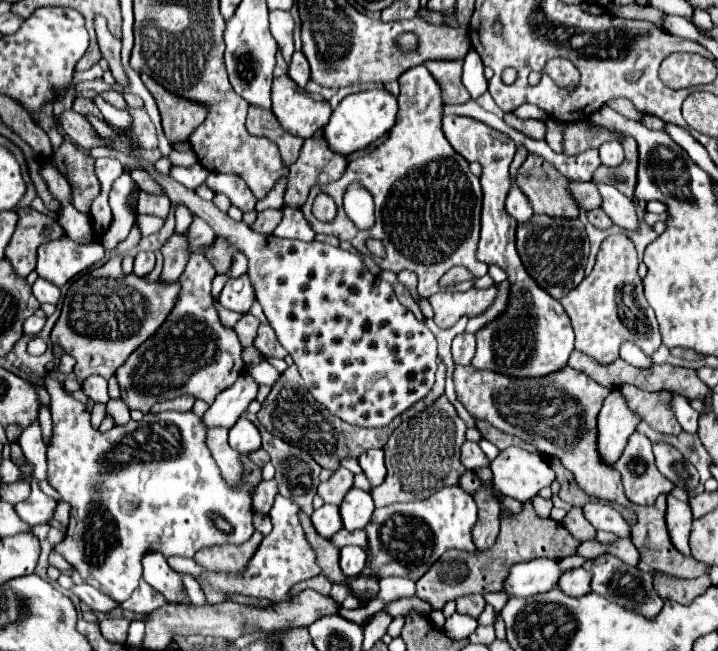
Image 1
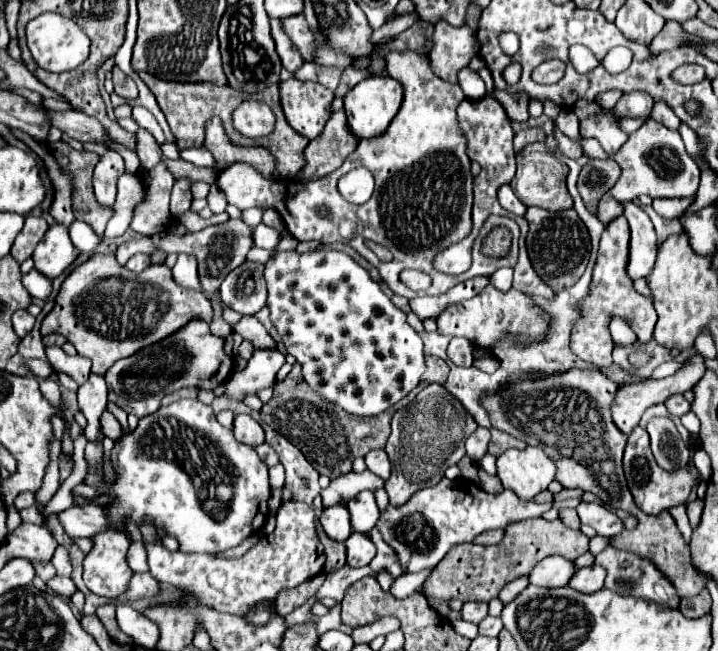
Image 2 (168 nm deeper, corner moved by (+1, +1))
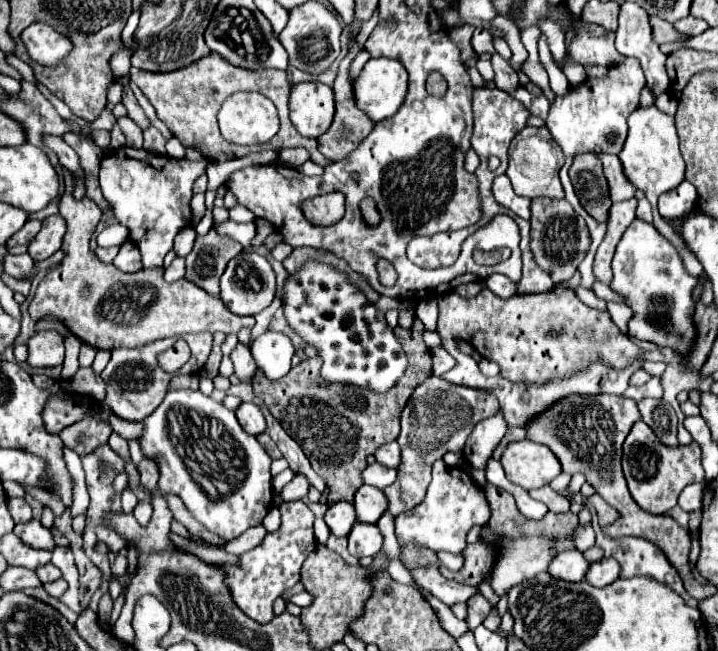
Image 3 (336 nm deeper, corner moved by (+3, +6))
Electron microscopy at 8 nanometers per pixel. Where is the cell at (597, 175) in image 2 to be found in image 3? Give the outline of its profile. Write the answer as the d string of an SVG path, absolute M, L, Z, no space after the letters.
M580 154L580 158L574 158L570 166L570 180L582 208L594 220L606 222L612 200L600 158L596 154Z

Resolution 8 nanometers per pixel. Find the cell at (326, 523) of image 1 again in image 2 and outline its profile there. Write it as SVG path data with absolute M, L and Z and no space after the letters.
M344 505L326 507L320 515L320 525L326 531L326 535L334 541L346 541L348 535L352 533L350 515L348 515L348 509Z

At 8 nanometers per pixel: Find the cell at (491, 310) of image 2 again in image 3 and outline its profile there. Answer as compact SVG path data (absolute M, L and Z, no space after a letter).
M488 288L474 298L462 298L456 292L444 292L436 296L440 306L438 316L438 334L442 340L464 340L482 356L500 366L500 374L510 382L524 384L544 384L554 378L568 378L592 362L602 362L608 368L624 370L638 356L640 348L618 330L606 310L588 308L582 304L570 288L554 288L542 294L516 294L508 300L498 298Z

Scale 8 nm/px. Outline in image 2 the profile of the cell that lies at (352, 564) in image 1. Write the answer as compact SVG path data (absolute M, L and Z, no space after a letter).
M352 533L346 539L346 551L348 551L346 565L350 565L350 567L364 567L364 565L368 565L372 561L376 547L372 545L368 535Z

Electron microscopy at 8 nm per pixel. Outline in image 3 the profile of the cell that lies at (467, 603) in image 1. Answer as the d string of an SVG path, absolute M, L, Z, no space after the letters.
M476 594L476 598L470 598L466 604L468 604L466 622L468 622L470 630L476 630L484 622L484 618L490 614L492 604L486 598L482 598L482 594Z

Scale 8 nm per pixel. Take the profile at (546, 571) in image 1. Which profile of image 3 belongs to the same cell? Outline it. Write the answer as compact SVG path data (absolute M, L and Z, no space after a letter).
M572 548L572 550L560 552L552 560L548 572L554 578L566 580L566 582L580 582L580 580L584 580L588 566L590 566L590 562L584 558L584 554L580 550L576 550L576 548Z

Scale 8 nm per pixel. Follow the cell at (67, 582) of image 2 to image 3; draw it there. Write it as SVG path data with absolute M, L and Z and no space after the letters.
M48 562L48 564L44 564L44 566L38 566L36 570L34 570L36 574L38 574L38 578L46 584L46 582L54 582L54 580L58 580L62 574L60 574L60 570L52 564L52 562Z

